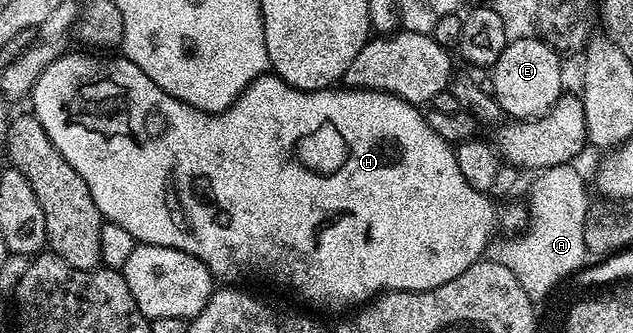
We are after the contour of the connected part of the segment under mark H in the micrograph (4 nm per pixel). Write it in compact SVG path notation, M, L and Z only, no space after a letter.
M67 51L59 60L52 62L44 74L40 74L32 93L32 114L40 126L44 126L44 134L52 138L52 146L64 154L64 162L68 162L68 166L72 166L72 170L84 178L92 194L92 202L96 202L103 221L128 230L137 243L168 246L200 258L200 262L208 266L215 281L238 282L242 272L254 276L258 272L257 268L262 272L274 271L276 279L290 280L291 286L298 288L299 294L318 308L353 309L365 305L383 292L419 292L444 286L444 282L452 282L456 274L464 274L468 266L483 259L495 239L494 227L498 224L495 201L482 192L472 190L472 186L464 182L464 174L460 174L460 166L456 162L455 145L440 138L440 134L428 126L425 115L415 105L398 96L345 86L305 92L288 86L288 82L279 76L267 74L250 83L228 110L205 112L160 90L160 86L156 86L156 82L152 82L152 78L148 78L148 74L127 60L125 55L90 55L94 56Z

